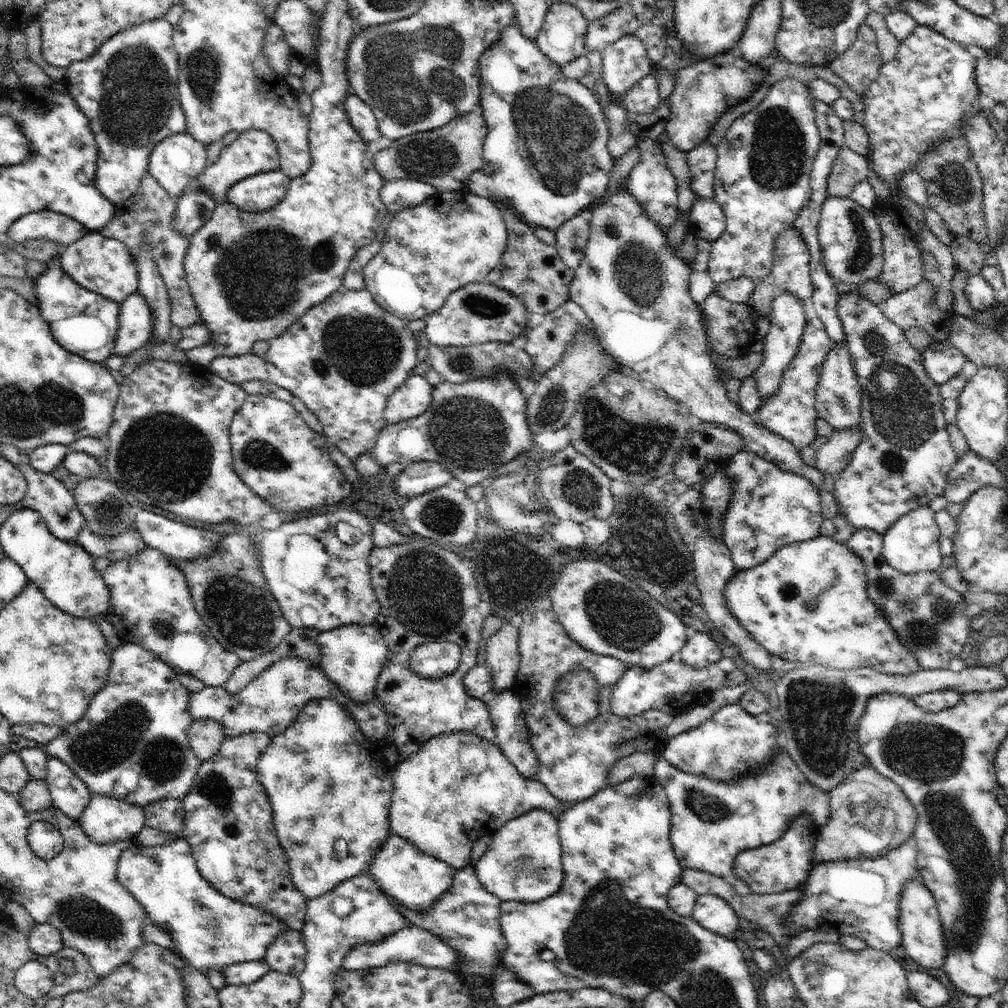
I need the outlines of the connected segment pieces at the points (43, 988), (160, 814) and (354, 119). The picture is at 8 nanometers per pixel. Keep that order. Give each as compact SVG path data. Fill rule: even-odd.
M29 960L15 974L15 987L34 1000L46 996L55 988L56 975L38 960Z
M162 799L143 809L145 826L162 830L166 834L180 832L185 825L185 810L182 801Z
M353 92L347 94L345 109L351 125L365 143L372 140L376 142L382 136L378 130L378 123L372 109L364 104Z

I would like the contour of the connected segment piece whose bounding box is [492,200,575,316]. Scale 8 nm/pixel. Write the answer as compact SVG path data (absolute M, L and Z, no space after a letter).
M501 201L492 202L501 210L508 231L507 247L498 266L502 275L497 287L523 298L529 312L546 316L570 300L569 286L575 277L575 270L564 264L555 247L548 246L534 234L532 226L525 225Z

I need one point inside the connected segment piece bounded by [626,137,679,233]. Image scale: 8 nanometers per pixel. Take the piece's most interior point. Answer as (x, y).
(653, 185)

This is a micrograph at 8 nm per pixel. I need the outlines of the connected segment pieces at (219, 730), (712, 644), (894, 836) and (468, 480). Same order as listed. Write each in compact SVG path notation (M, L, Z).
M209 718L194 719L188 729L188 738L194 754L202 761L212 758L222 746L227 735L224 721Z
M691 632L690 638L680 650L681 661L695 669L707 669L723 658L721 649L717 642L706 634Z
M867 765L863 769L854 771L852 774L847 775L847 777L835 786L830 792L830 806L831 813L829 816L828 824L825 824L820 830L819 835L817 836L815 847L813 848L812 858L811 858L811 872L817 865L822 863L827 863L828 861L851 861L860 859L862 857L874 857L874 856L883 856L885 853L889 853L891 850L898 848L900 845L903 845L906 842L910 842L913 834L915 833L915 828L918 820L918 813L914 808L914 805L910 802L910 799L903 793L903 790L889 778L882 776L874 767Z
M500 371L499 375L494 375L493 377L488 377L487 379L476 379L476 380L467 380L462 384L451 383L448 381L442 380L441 383L437 384L432 389L432 400L428 410L417 416L413 419L408 419L396 424L386 425L378 435L375 447L373 448L373 457L380 463L383 464L386 468L388 464L392 464L393 462L400 462L405 465L410 465L412 463L417 463L420 461L428 460L434 461L438 464L444 465L451 473L454 478L460 480L460 482L464 482L464 484L469 486L476 485L484 485L484 483L488 482L490 479L496 476L496 470L500 468L500 466L504 466L504 464L508 464L510 460L514 460L514 458L518 458L520 454L527 454L532 450L532 446L534 446L534 433L529 429L528 424L528 415L527 415L527 399L524 398L523 388L517 383L516 379L513 379L508 371Z

